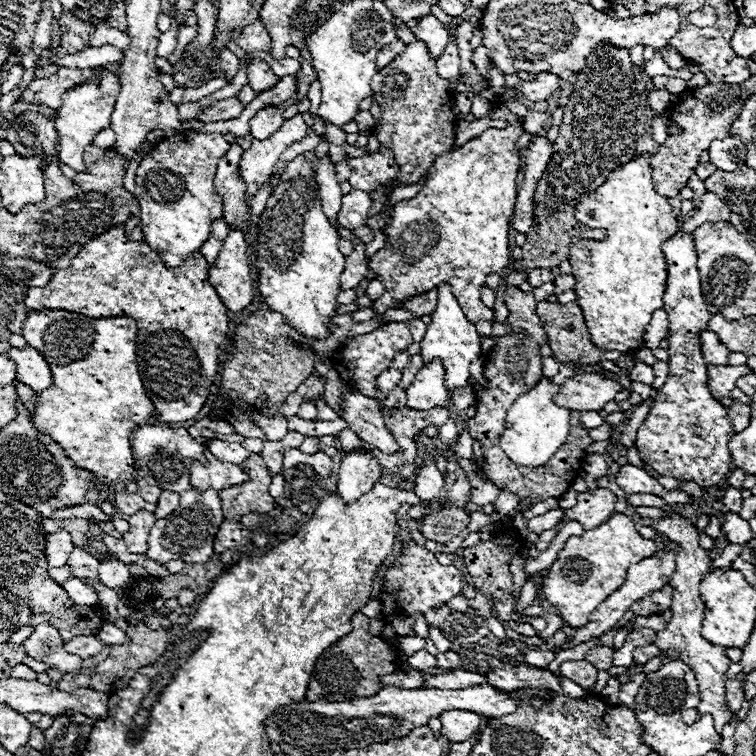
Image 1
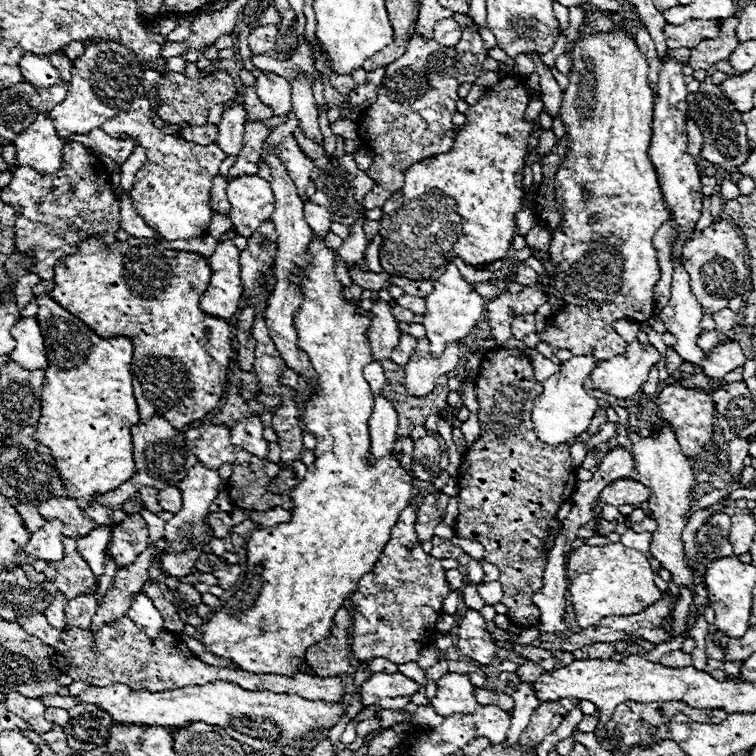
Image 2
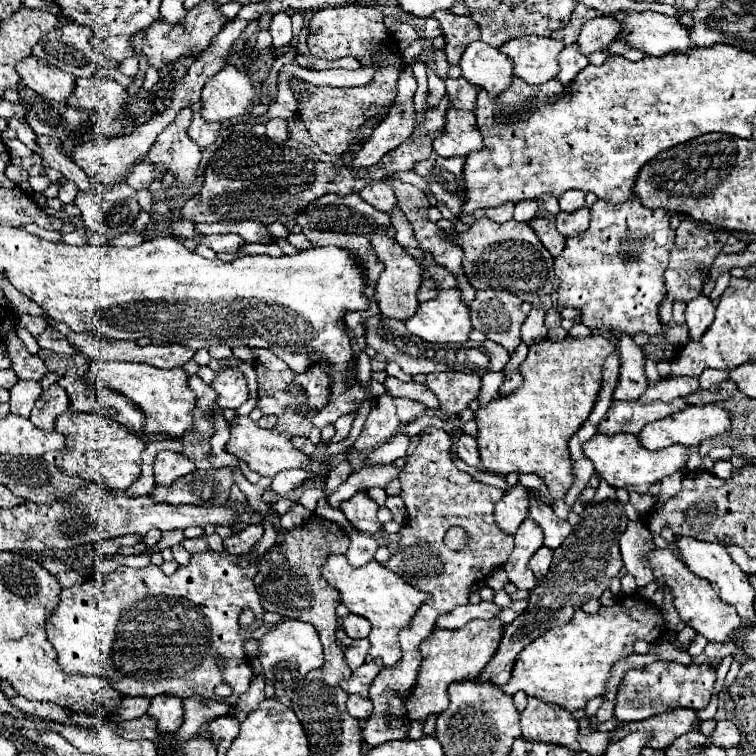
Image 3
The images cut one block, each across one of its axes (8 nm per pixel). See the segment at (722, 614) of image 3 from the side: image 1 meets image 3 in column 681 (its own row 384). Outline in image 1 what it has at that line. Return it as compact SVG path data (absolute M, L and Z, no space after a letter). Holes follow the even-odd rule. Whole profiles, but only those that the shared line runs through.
M602 372L596 374L582 374L568 378L558 394L554 394L554 402L560 408L570 410L602 410L606 402L614 400L614 396L620 392L620 384L614 380L604 378Z

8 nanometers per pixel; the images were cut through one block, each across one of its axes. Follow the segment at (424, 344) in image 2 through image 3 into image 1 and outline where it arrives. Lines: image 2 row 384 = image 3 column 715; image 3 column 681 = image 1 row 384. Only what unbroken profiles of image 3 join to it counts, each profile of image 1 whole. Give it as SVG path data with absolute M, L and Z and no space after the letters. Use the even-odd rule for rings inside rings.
M440 360L426 364L414 378L414 382L406 390L408 402L406 406L412 410L432 410L432 408L448 408L450 396L444 386L444 366Z

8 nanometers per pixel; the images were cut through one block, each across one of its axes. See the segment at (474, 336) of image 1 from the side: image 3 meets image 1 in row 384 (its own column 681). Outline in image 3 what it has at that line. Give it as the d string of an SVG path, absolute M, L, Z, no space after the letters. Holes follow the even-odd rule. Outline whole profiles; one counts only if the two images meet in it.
M596 434L582 446L582 450L586 458L594 462L596 474L602 480L606 480L612 488L624 488L628 492L638 492L638 494L648 492L648 488L654 482L662 480L664 476L678 472L686 464L688 454L690 454L690 448L686 446L670 446L658 452L650 452L638 442L636 434L614 434L614 436Z

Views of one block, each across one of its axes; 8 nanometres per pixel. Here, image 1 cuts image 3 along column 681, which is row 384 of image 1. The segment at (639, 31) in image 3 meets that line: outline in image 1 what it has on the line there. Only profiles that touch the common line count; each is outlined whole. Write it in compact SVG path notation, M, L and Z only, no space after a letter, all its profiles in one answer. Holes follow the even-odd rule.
M26 346L24 350L10 348L8 356L12 356L12 360L16 360L16 366L18 366L16 380L18 382L28 386L36 394L52 386L50 366L44 360L44 356L40 356L40 352L36 352L32 346Z

